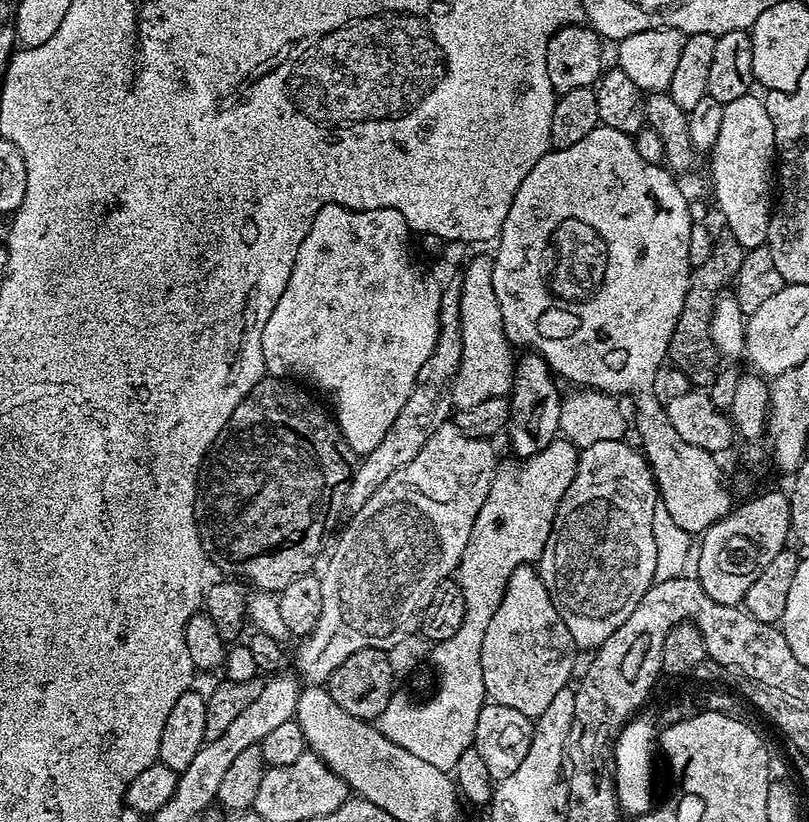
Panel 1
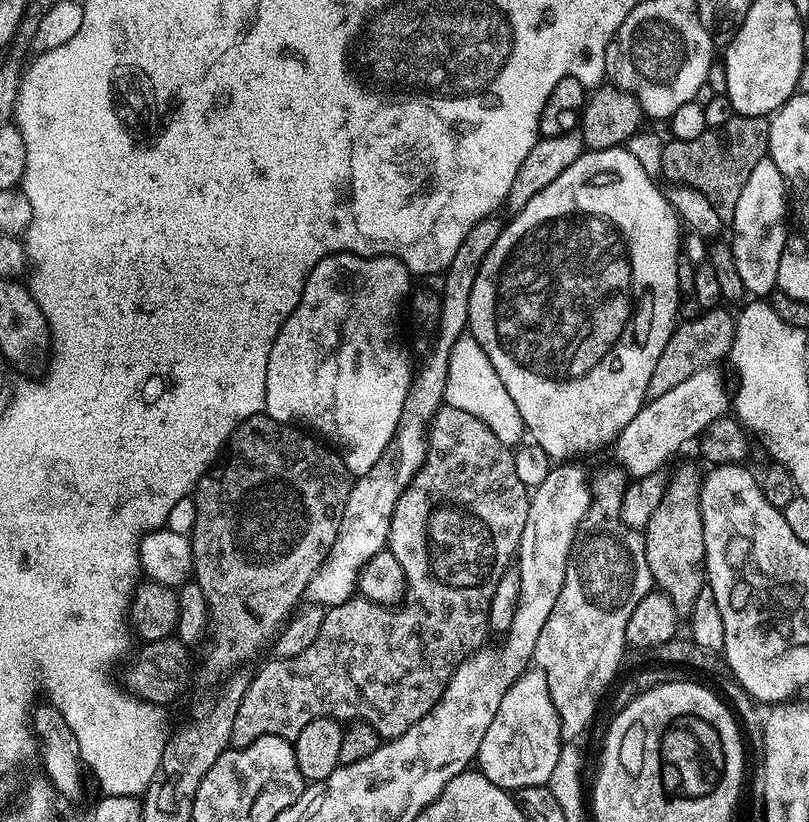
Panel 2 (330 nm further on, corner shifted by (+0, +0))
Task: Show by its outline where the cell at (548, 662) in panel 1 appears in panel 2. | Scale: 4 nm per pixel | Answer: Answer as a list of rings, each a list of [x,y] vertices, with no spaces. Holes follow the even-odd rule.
[[[532,666],[506,690],[498,714],[494,714],[494,722],[490,722],[490,730],[486,730],[482,746],[478,746],[475,763],[478,771],[490,778],[494,786],[505,790],[547,785],[550,774],[554,774],[561,747],[558,712],[554,710],[554,702],[550,702],[546,674]]]

